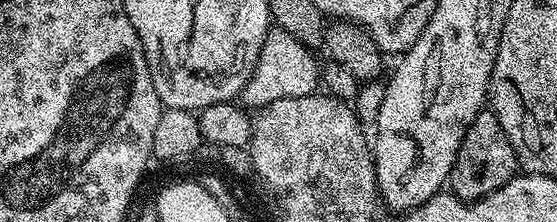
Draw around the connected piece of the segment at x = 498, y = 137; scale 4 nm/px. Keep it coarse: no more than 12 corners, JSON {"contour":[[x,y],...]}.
{"contour":[[484,107],[465,131],[450,192],[476,201],[516,173],[513,143]]}

